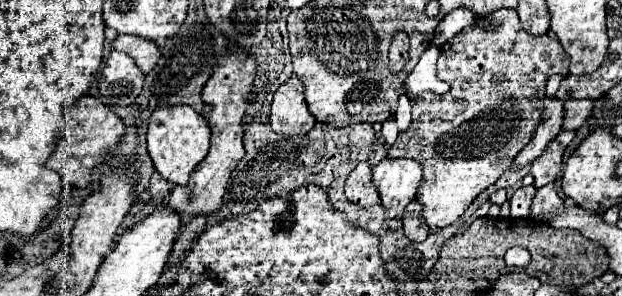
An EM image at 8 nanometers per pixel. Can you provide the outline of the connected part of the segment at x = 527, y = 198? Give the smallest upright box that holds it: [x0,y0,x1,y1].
[510,185,536,219]

